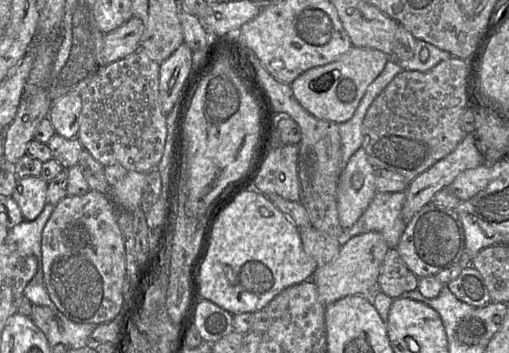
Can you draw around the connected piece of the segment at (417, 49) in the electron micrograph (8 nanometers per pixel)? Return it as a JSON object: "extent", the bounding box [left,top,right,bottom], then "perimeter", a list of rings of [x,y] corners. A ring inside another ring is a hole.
{"extent":[387,39,452,72],"perimeter":[[[415,39],[415,45],[413,50],[413,56],[408,60],[398,60],[393,52],[387,55],[388,59],[393,61],[396,65],[403,70],[412,70],[426,72],[432,69],[441,61],[447,60],[452,55],[444,50],[441,50],[430,43],[427,43],[420,39]]]}

